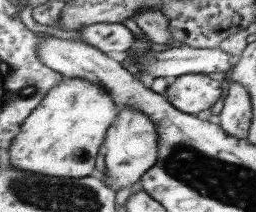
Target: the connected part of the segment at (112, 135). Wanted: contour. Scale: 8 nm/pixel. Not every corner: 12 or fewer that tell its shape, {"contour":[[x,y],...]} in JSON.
{"contour":[[118,109],[103,141],[100,178],[130,189],[156,161],[153,123]]}

